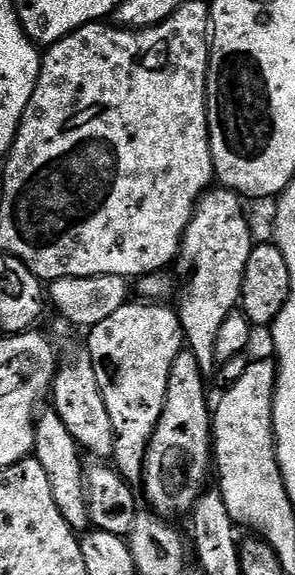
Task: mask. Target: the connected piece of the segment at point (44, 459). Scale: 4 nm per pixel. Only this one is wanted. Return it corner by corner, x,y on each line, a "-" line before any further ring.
47,407
47,410
40,412
35,418
35,448
33,456
36,461
45,467
45,475
49,475
49,487
53,487
53,499
57,499
57,507
61,507
61,515
65,515
65,523
69,523
72,529
83,531
91,525
91,512
87,506
87,483
85,480
85,468
83,469
84,458
81,456
79,444
69,435
69,430
61,420
61,415
55,413
54,408

